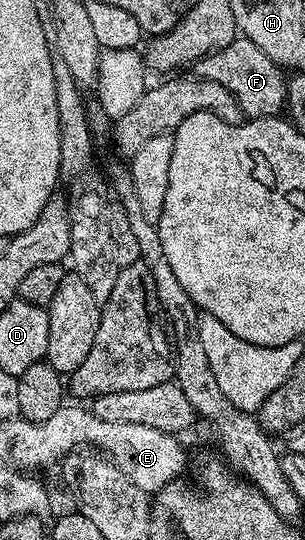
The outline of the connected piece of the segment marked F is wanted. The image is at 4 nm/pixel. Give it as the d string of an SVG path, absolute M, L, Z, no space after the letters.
M237 37L219 51L206 55L197 64L197 75L200 79L217 81L233 93L237 105L241 105L247 119L269 119L278 116L284 110L287 101L287 79L284 68L279 67L272 59L265 57L253 41Z

